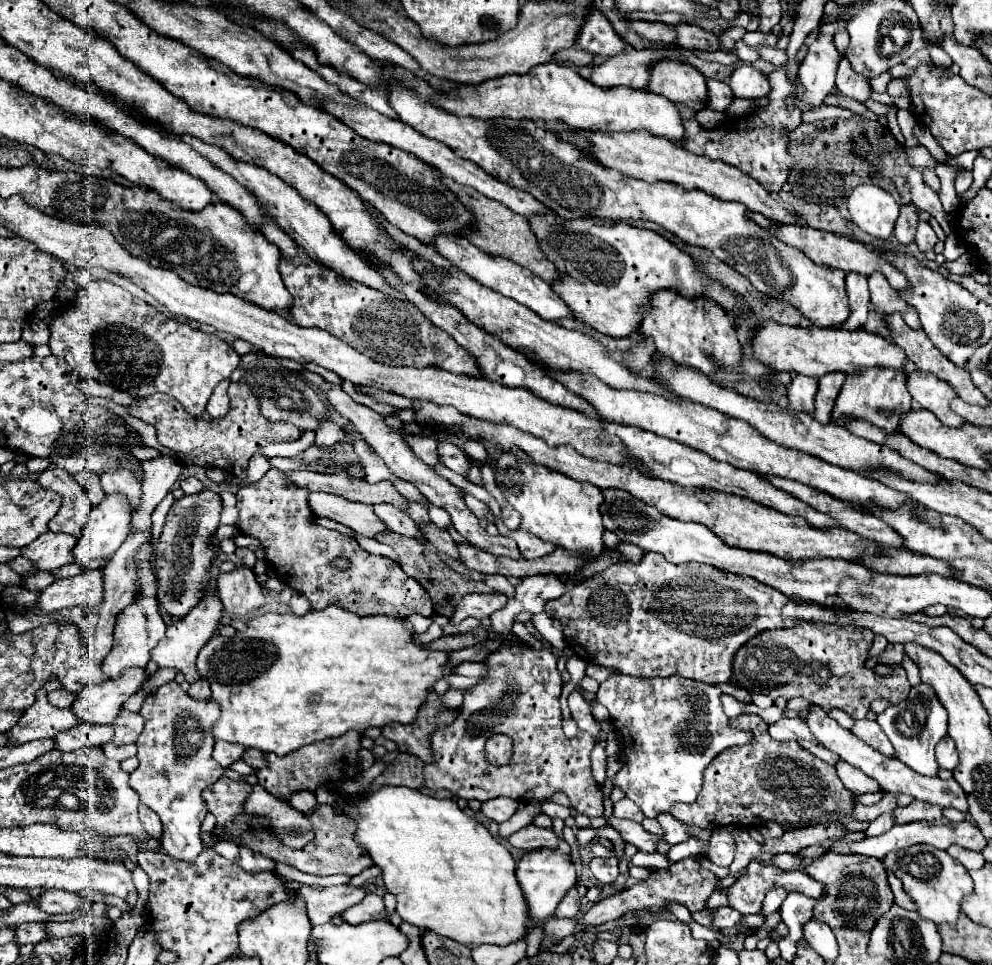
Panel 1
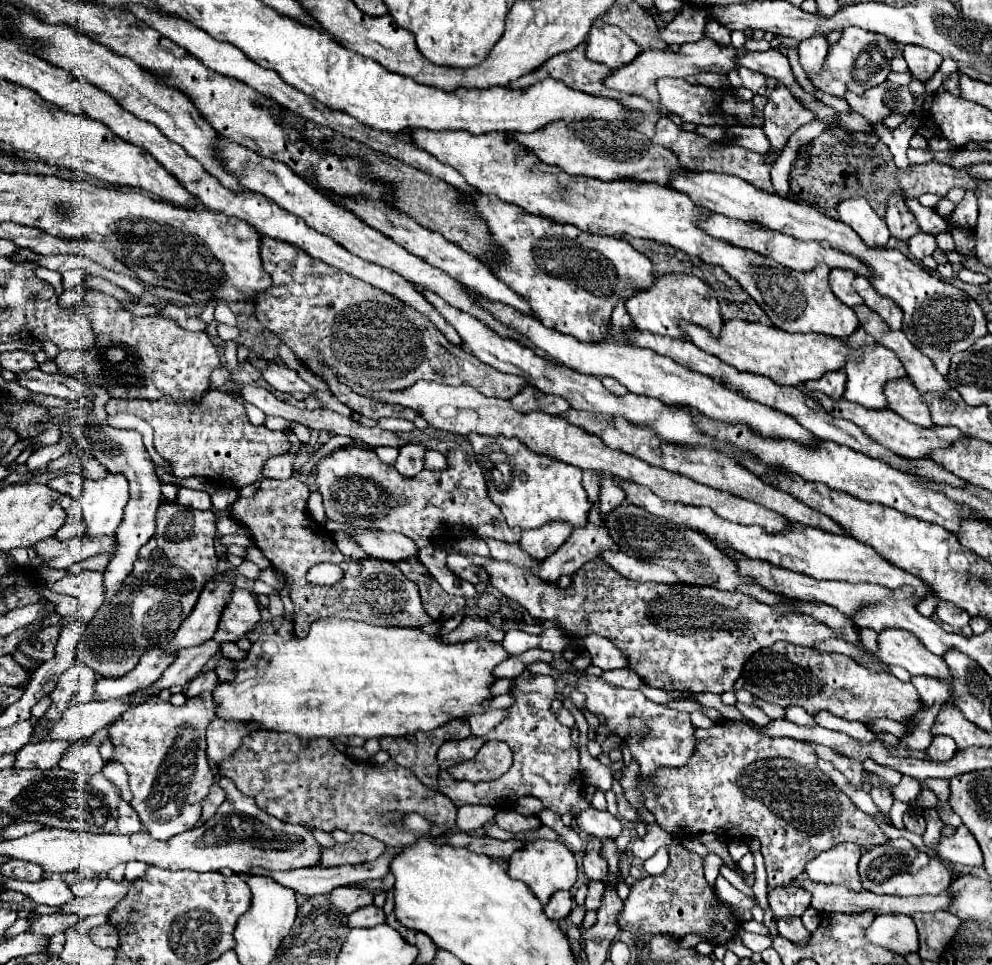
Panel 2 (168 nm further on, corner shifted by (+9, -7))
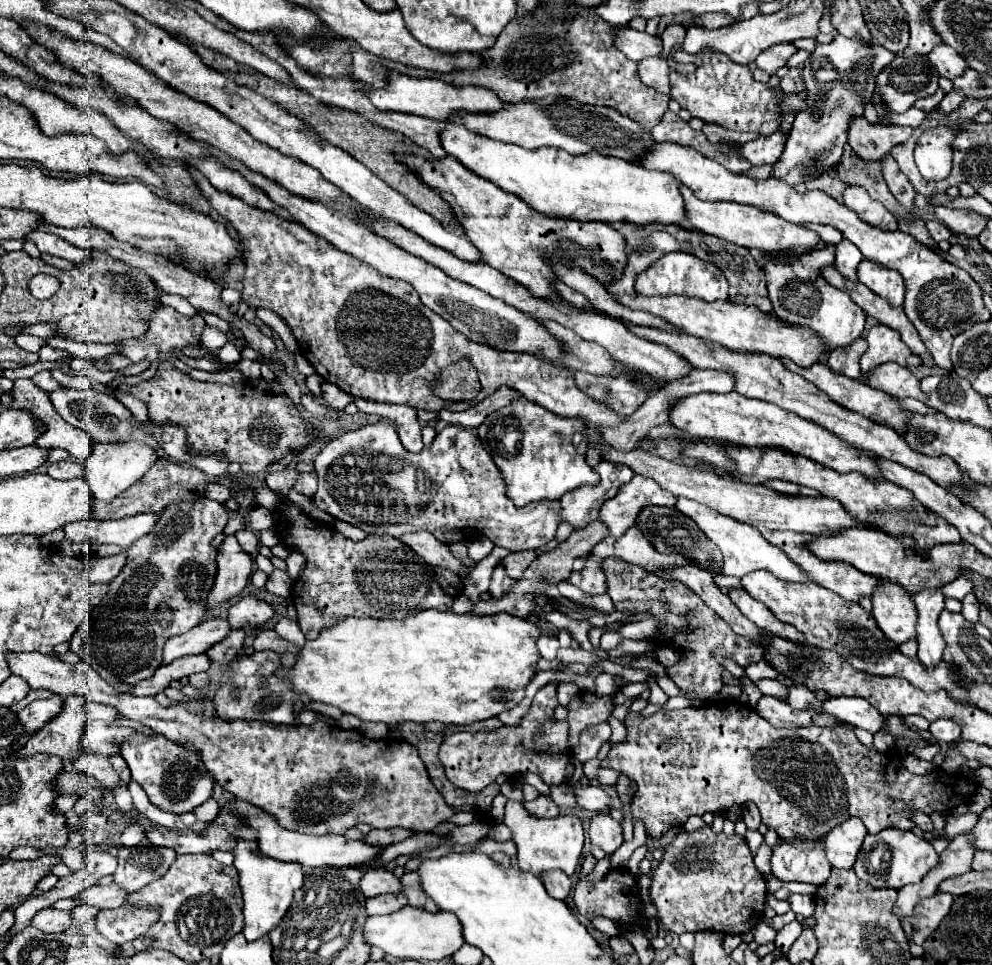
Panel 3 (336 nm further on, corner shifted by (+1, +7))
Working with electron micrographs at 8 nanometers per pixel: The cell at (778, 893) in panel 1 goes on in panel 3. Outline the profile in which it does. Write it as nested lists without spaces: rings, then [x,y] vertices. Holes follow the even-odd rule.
[[[720,699],[708,703],[708,707],[658,711],[650,717],[628,713],[624,725],[626,739],[612,745],[600,767],[616,769],[634,779],[636,793],[630,801],[630,815],[644,823],[650,839],[660,839],[672,827],[684,825],[690,815],[714,813],[718,809],[728,809],[734,803],[746,805],[750,801],[758,805],[764,825],[774,827],[782,839],[794,839],[796,835],[822,839],[830,829],[850,817],[860,817],[870,833],[888,827],[914,829],[916,823],[912,821],[910,811],[922,811],[926,815],[936,811],[948,813],[958,803],[966,803],[970,795],[964,791],[964,777],[950,775],[942,769],[914,775],[902,765],[898,749],[880,753],[874,747],[866,747],[850,727],[774,727],[740,701]],[[892,801],[902,801],[908,809],[896,811]]]

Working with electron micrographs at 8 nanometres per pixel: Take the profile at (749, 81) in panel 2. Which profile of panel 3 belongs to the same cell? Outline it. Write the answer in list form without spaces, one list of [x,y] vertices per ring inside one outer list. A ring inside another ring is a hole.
[[[780,43],[780,45],[772,45],[770,49],[762,51],[758,57],[756,57],[756,65],[758,69],[774,75],[778,73],[782,67],[786,67],[788,59],[796,53],[798,49],[792,45],[792,43]]]

